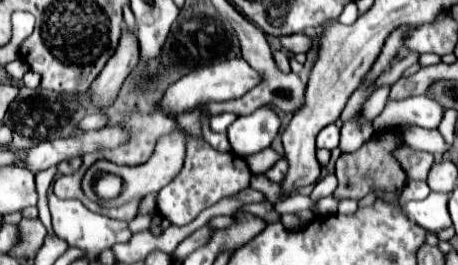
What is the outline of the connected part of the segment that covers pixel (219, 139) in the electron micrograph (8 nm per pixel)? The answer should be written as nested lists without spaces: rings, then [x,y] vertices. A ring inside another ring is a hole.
[[[203,118],[203,138],[205,138],[215,150],[223,152],[223,146],[227,146],[227,136],[225,136],[225,134],[215,134],[215,132],[211,132],[207,124],[209,124],[209,120]]]

